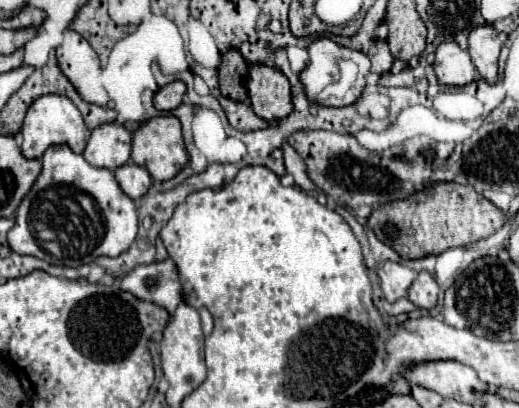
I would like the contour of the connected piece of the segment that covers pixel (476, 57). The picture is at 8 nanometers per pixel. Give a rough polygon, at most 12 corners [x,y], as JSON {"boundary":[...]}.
{"boundary":[[472,30],[468,52],[488,84],[498,82],[500,34]]}

